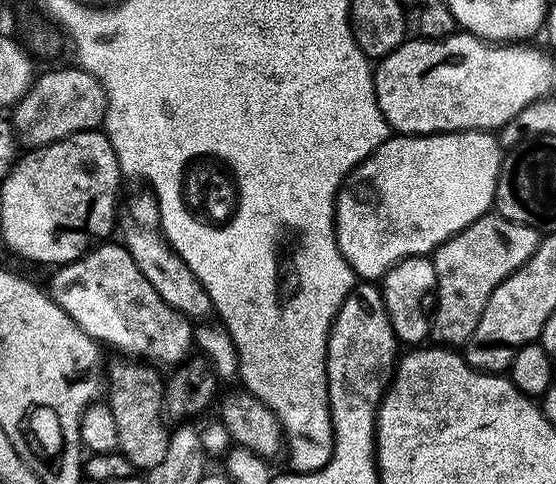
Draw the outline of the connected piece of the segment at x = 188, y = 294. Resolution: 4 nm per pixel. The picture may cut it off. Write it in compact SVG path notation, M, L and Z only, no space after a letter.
M146 194L146 196L131 197L129 209L126 212L124 209L123 212L123 224L124 220L125 238L123 238L123 244L128 248L131 258L135 258L139 270L143 270L143 278L147 278L147 282L151 282L151 286L155 286L158 294L176 312L181 312L190 318L208 317L208 312L214 311L211 298L205 287L199 282L199 278L195 278L191 266L187 266L187 262L183 262L183 258L179 258L179 254L165 239L165 233L161 230L161 215L156 196Z

